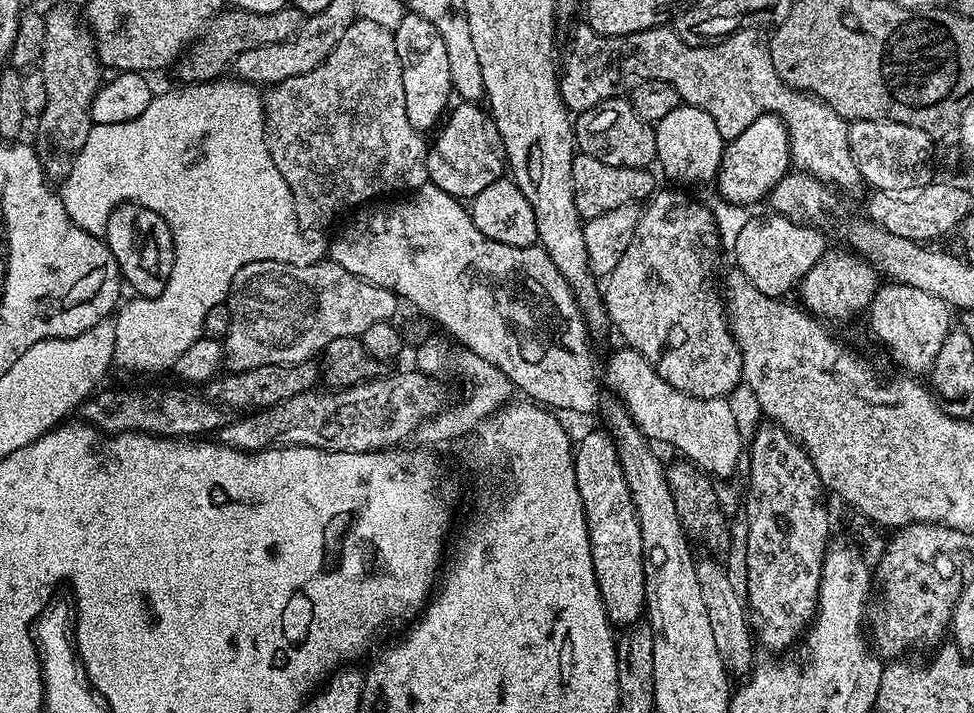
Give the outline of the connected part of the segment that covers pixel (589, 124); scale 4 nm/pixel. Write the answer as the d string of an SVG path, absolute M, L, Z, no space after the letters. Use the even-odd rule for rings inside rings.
M624 98L604 100L574 120L577 149L585 156L598 158L598 162L606 162L606 166L648 168L656 160L655 132L653 125L634 114L631 103Z

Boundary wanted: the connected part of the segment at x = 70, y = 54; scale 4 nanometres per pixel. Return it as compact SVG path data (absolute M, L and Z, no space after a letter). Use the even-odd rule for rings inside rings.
M52 8L44 16L46 22L46 38L42 46L42 58L38 71L46 84L46 108L42 110L39 119L35 121L36 140L34 147L44 165L44 174L49 181L60 182L72 168L72 157L82 150L86 138L92 129L92 103L98 94L102 83L102 65L96 57L96 41L92 39L91 31L80 16L72 8Z

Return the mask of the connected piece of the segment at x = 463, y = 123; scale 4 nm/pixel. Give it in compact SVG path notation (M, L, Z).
M476 102L457 105L447 113L442 127L435 133L436 141L433 144L431 141L427 149L428 178L430 183L438 186L438 190L455 196L461 202L468 202L473 196L482 194L490 182L505 175L506 157L502 134L498 134L498 126L491 115Z

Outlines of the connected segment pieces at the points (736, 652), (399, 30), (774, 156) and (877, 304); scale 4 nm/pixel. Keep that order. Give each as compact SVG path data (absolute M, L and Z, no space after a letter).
M697 559L696 573L698 574L698 586L702 586L702 598L706 601L706 614L710 614L710 626L714 634L714 642L724 659L724 666L729 673L747 677L754 667L752 660L752 644L754 645L754 629L750 623L749 613L746 611L742 592L732 585L728 572L719 564L719 559Z
M405 11L402 22L398 22L392 37L394 46L398 50L398 62L402 66L402 90L406 93L406 118L410 118L410 126L414 126L416 132L428 134L430 131L431 133L445 119L450 108L448 99L453 99L454 96L446 42L442 42L442 34L438 34L434 22L426 22L426 18L409 11Z
M759 116L754 122L750 122L750 126L746 126L746 130L742 130L742 134L738 134L738 138L727 141L724 146L724 153L721 158L720 169L717 170L714 179L715 186L720 187L720 192L725 201L732 204L755 206L759 200L763 201L768 193L772 191L772 187L783 177L788 175L790 171L790 142L788 141L788 128L777 116Z
M888 282L872 299L872 332L888 347L889 354L908 371L905 373L928 374L950 331L948 312L950 305L942 302L942 298L934 298L934 294L926 294L926 290L918 290L909 284Z

